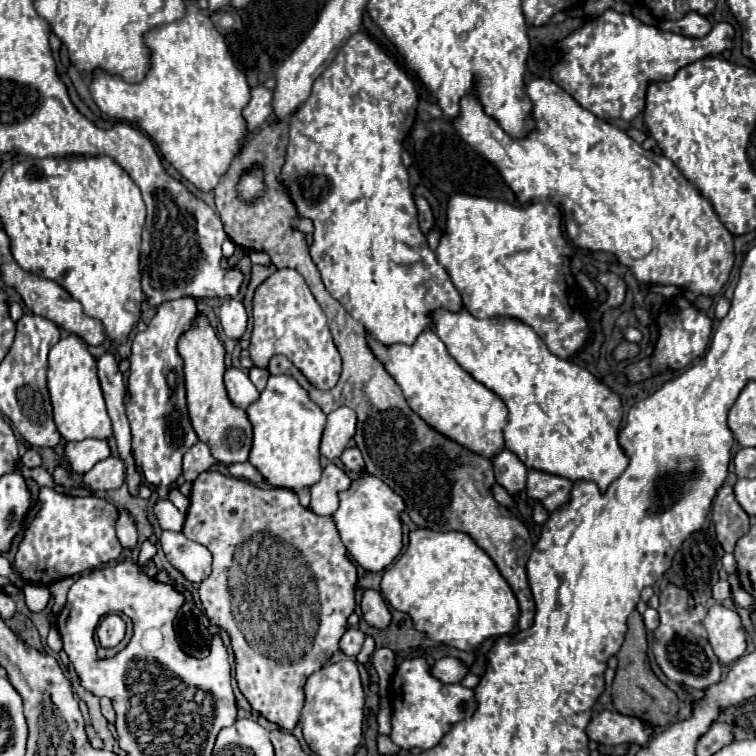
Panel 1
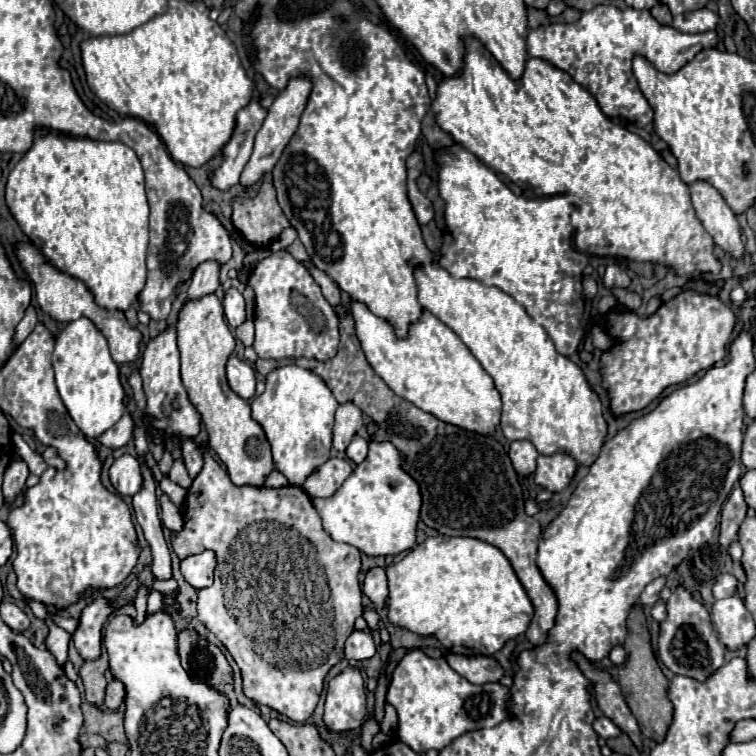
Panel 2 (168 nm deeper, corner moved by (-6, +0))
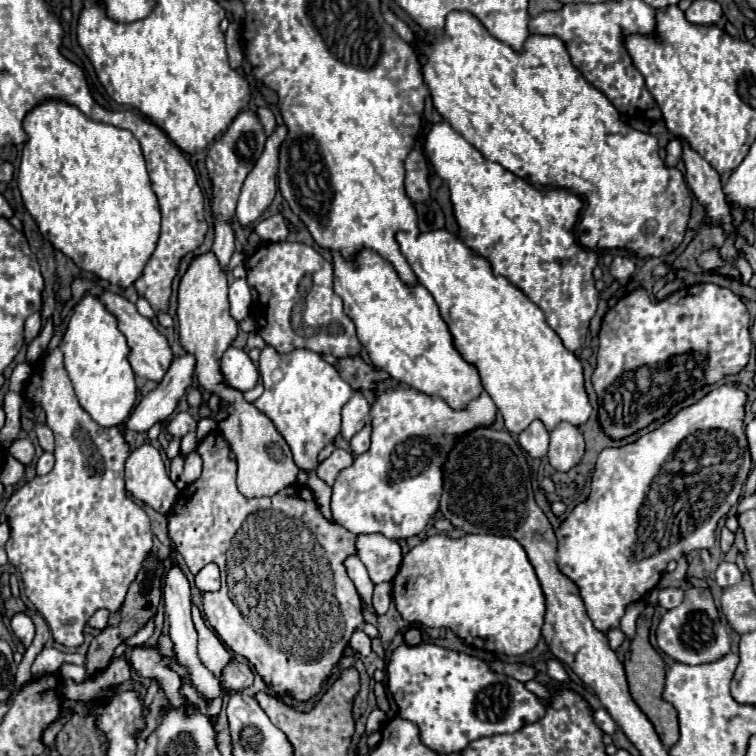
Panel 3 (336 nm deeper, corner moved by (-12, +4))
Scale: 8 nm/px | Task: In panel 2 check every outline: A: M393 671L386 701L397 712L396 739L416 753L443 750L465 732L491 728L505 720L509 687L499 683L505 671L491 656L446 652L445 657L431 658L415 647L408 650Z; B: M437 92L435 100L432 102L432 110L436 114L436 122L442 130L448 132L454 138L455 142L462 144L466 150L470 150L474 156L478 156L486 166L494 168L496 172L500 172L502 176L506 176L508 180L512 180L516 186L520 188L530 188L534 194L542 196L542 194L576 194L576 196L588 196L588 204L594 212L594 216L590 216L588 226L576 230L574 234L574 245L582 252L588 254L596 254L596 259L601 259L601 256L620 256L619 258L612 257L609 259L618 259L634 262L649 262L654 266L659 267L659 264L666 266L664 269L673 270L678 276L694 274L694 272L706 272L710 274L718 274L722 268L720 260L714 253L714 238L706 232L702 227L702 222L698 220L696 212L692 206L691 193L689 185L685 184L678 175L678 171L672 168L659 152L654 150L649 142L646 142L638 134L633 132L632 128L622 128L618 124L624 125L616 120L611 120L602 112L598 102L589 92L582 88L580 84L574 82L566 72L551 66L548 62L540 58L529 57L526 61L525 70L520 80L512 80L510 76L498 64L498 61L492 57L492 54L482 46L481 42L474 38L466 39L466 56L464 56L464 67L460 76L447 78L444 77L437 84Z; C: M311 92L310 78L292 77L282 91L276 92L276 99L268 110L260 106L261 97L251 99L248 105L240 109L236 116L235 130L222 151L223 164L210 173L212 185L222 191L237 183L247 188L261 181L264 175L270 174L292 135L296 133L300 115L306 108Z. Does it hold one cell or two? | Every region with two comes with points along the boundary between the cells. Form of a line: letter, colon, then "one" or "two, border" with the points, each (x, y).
A: two, border (445, 657), (445, 661), (453, 669), (472, 683), (498, 683)
B: one
C: two, border (267, 110), (261, 126), (255, 134), (249, 159), (239, 175), (239, 182)

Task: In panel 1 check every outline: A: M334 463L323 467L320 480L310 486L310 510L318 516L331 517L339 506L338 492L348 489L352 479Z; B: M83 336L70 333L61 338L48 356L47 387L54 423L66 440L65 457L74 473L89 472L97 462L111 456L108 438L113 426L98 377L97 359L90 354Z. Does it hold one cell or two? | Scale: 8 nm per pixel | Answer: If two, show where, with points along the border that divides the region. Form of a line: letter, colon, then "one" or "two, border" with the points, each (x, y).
A: one
B: two, border (107, 439), (85, 437), (67, 442)

